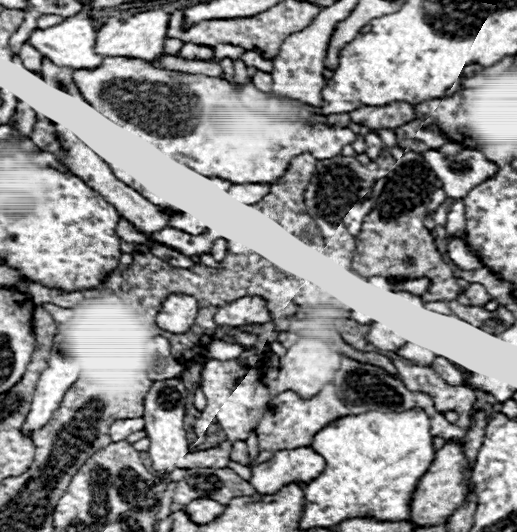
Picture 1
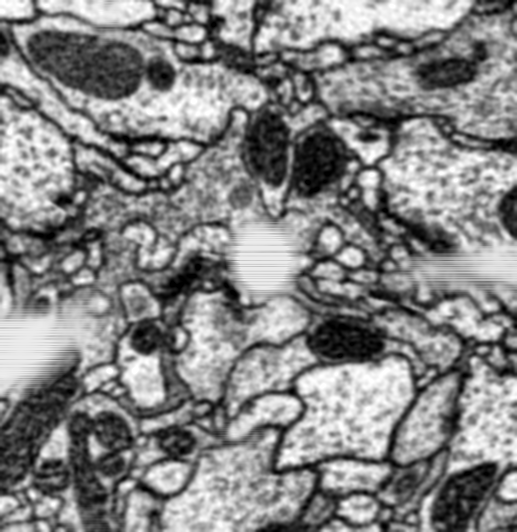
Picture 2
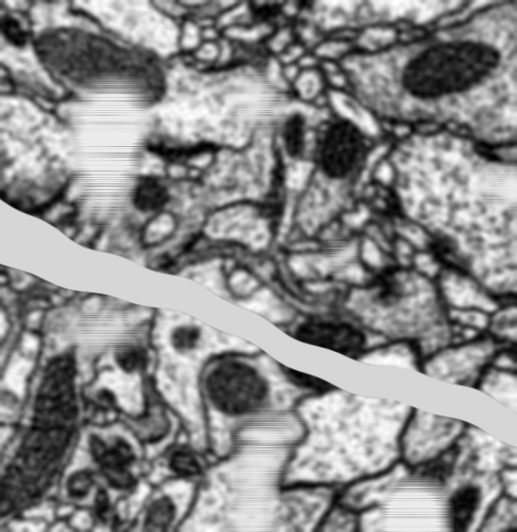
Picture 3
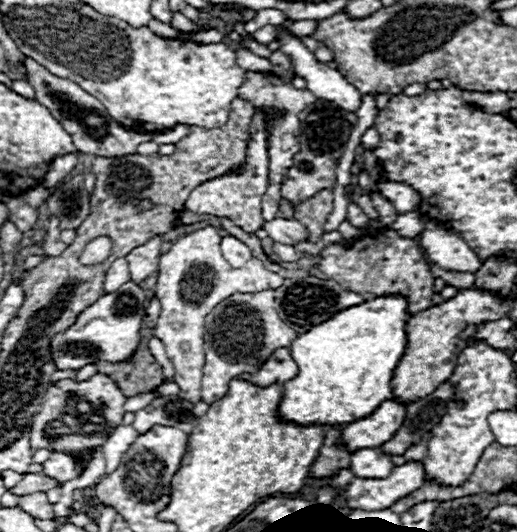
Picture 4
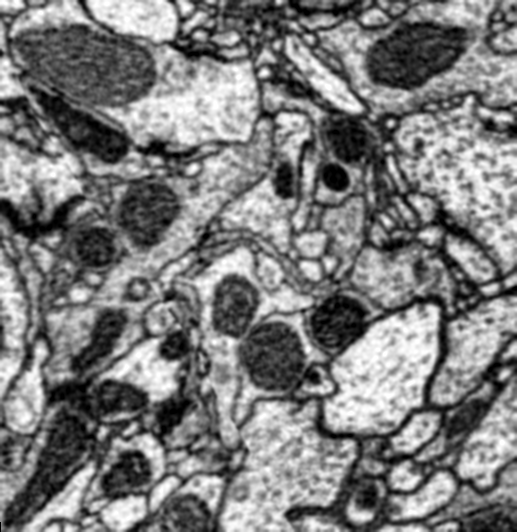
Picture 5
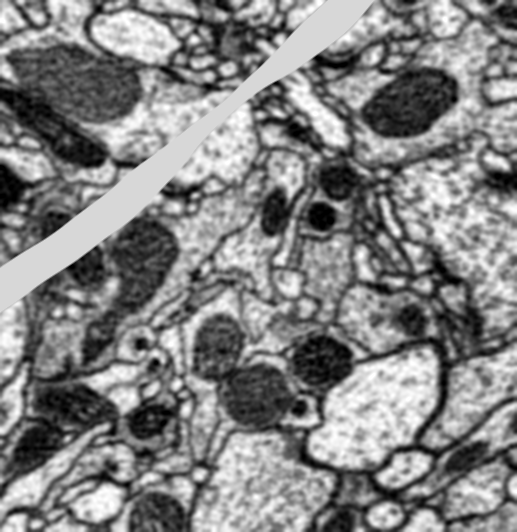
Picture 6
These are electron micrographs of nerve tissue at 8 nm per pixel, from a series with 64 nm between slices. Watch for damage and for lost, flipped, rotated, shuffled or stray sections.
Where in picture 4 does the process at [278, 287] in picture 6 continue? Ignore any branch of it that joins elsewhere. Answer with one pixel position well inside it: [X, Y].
[283, 231]

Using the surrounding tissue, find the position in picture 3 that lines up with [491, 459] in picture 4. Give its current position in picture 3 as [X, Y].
[500, 510]

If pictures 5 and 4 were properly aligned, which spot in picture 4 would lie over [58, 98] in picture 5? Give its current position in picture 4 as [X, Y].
[45, 71]

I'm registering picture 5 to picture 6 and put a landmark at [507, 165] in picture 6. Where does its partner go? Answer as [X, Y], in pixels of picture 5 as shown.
[501, 116]

